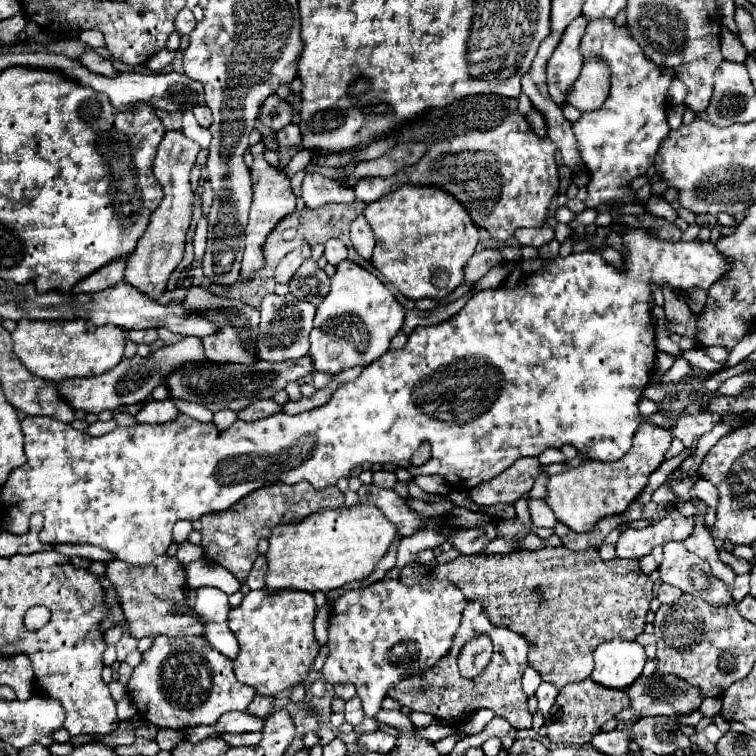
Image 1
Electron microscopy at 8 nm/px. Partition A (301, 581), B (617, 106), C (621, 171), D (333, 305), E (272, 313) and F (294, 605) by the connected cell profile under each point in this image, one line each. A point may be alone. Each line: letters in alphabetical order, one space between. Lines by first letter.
A
B C
D
E
F

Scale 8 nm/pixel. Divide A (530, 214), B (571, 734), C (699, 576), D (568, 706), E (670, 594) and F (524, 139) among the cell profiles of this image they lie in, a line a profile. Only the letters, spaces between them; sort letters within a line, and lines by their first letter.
A F
B D
C
E

